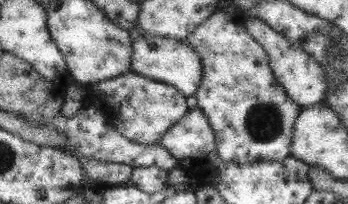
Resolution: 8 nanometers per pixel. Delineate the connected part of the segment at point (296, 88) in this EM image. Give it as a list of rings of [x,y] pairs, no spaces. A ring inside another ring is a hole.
[[[244,17],[244,23],[248,34],[256,39],[256,42],[259,42],[267,52],[273,76],[296,104],[303,108],[324,100],[328,90],[326,74],[316,60],[310,56],[311,54],[308,54],[304,48],[292,46],[292,43],[283,34],[272,30],[271,26],[259,18]]]

